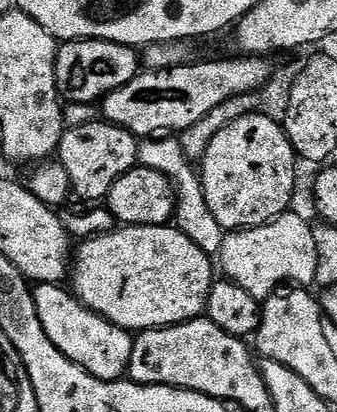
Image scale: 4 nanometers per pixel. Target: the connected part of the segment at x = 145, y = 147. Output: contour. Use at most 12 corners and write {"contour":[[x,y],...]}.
{"contour":[[158,136],[138,161],[170,179],[173,221],[196,248],[216,256],[223,230],[181,141]]}

